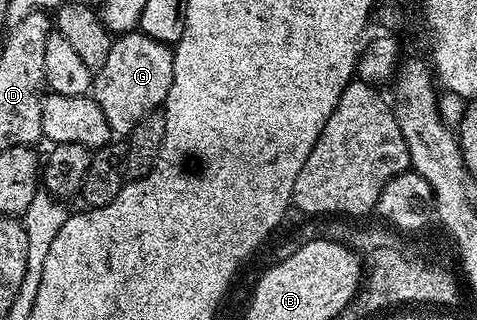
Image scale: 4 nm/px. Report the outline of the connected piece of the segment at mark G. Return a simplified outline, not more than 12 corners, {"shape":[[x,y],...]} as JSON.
{"shape":[[114,38],[91,98],[125,137],[164,104],[173,47]]}

